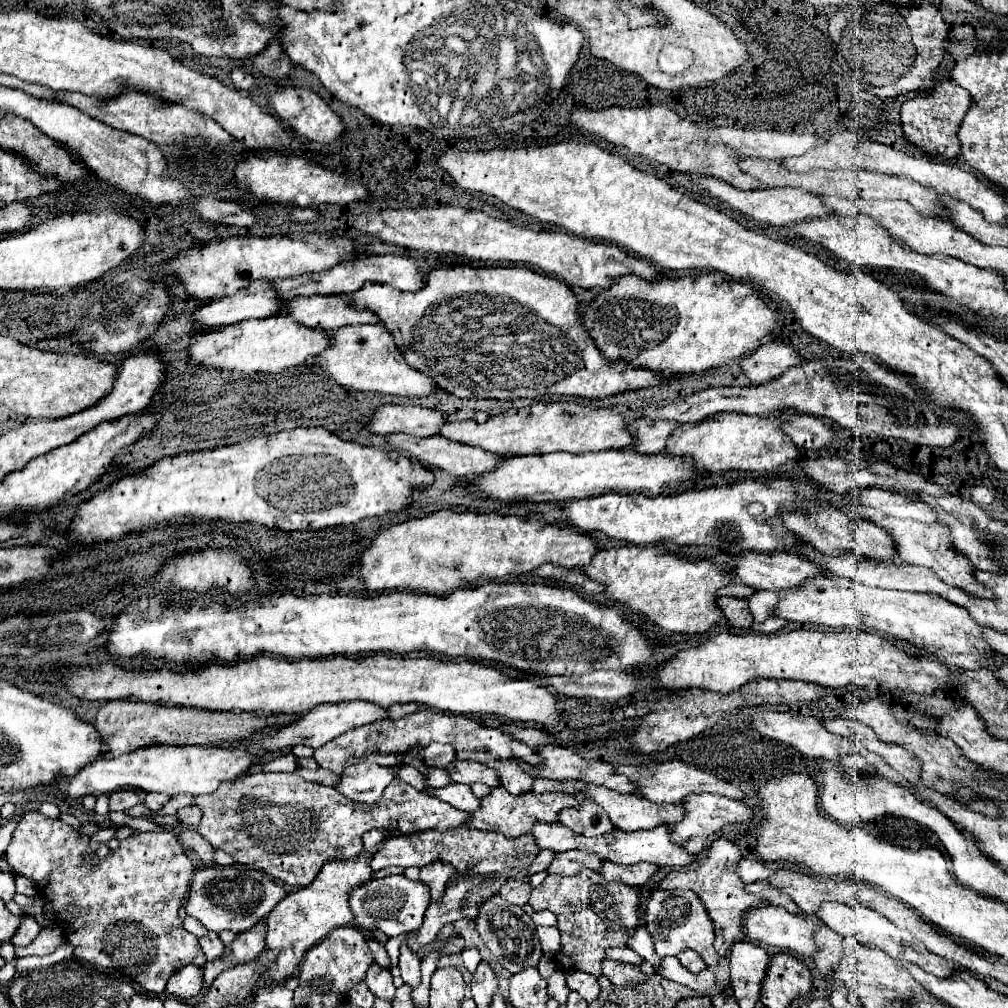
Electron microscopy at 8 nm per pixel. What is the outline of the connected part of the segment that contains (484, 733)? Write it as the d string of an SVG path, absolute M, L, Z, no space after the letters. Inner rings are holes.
M421 709L413 715L405 715L405 717L395 719L395 721L375 721L371 725L355 727L355 729L347 731L345 735L333 739L331 743L315 749L315 759L317 759L319 767L331 769L333 773L341 775L343 765L349 757L363 757L369 753L405 753L411 747L425 747L433 741L453 745L455 755L461 761L465 761L465 759L479 761L479 763L499 771L501 785L511 795L529 793L531 783L535 781L535 775L527 773L527 769L523 769L521 763L527 767L537 767L541 763L541 755L537 753L537 749L527 747L525 743L521 743L513 735L503 733L503 731L493 729L493 727L487 727L487 725L481 725L479 721L473 721L465 715L447 715L447 713L437 713L433 709ZM461 745L463 745L463 749L461 749Z

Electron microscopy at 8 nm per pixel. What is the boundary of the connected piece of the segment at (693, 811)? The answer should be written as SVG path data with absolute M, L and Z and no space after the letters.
M703 793L703 795L689 795L683 801L683 807L687 811L685 819L681 823L669 825L669 829L673 829L673 841L681 843L689 853L701 853L705 849L705 845L725 827L725 825L747 825L751 821L757 819L757 809L743 803L743 801L735 801L729 797L721 797L721 795L713 795L713 793Z

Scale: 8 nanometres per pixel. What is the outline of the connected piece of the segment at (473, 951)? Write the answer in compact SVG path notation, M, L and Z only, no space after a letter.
M467 947L467 949L463 949L461 957L463 957L463 961L467 961L465 967L467 967L469 971L473 971L473 969L475 969L475 963L473 963L473 961L479 961L479 959L481 959L481 953L479 953L477 947Z

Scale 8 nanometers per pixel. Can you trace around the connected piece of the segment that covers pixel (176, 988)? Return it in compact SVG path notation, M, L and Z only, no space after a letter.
M187 965L187 967L181 967L175 975L171 975L165 993L185 1001L189 997L199 995L201 989L203 989L203 969L195 965Z

